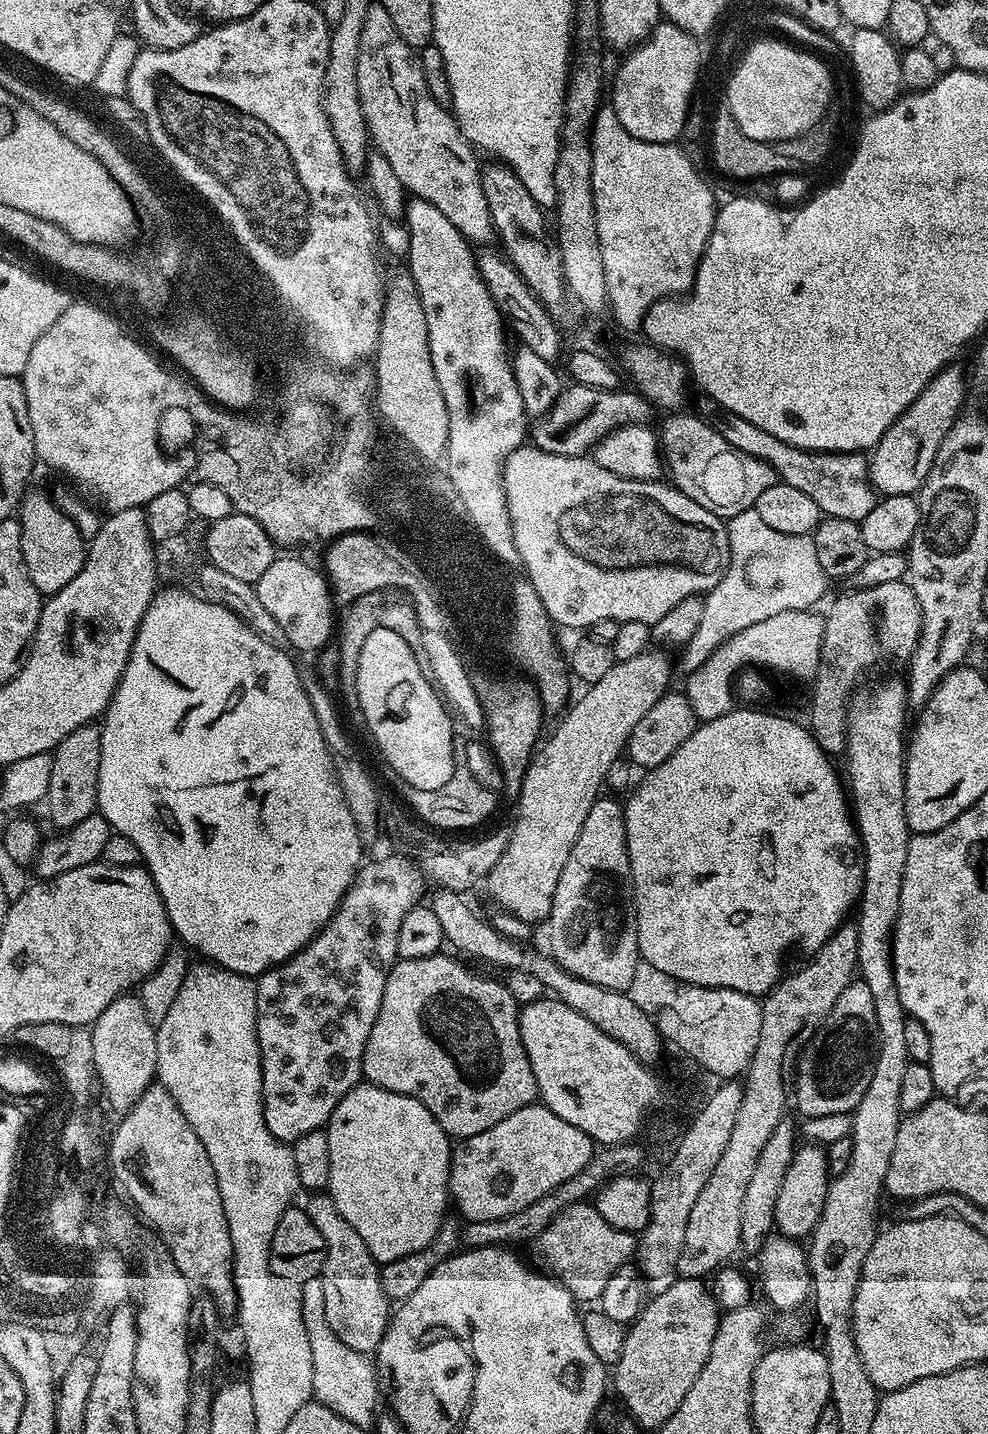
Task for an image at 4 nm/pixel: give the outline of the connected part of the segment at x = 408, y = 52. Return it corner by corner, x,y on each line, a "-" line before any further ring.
379,6
369,10
366,22
362,26
362,40
358,42
356,81
371,147
380,152
386,162
390,162
398,182
402,182
405,193
411,194
415,199
430,202
430,206
438,206
438,210
446,214
446,218
450,218
450,226
458,229
464,239
473,245
491,245
488,243
491,240
493,243
494,229
490,206
486,206
486,194
480,181
481,165
476,164
474,149
461,134
455,115
445,105
434,102
430,90
426,90
426,78
422,74
417,53
409,44
402,42
390,14
386,14
386,10

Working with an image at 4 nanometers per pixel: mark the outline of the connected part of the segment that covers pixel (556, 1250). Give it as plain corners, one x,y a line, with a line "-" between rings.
585,1202
562,1210
562,1214
536,1237
534,1247
537,1258
544,1263
543,1271
566,1286
575,1300
596,1302
602,1290
606,1290
606,1282
635,1257
638,1240
633,1233
610,1226
610,1222
598,1214
595,1203

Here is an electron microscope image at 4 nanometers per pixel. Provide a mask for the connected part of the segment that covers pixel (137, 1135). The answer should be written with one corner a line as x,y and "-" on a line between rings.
159,1082
149,1085
142,1098
138,1098
138,1102
134,1102
131,1110
123,1113
119,1120
120,1125
108,1144
108,1164
112,1167
113,1178
132,1199
131,1207
137,1213
140,1211
156,1227
160,1235
159,1243
167,1248
174,1266
178,1266
181,1274
197,1289
205,1288
203,1291
219,1315
233,1317
236,1313
237,1292
232,1281
232,1243
218,1194
214,1166
210,1166
210,1154
206,1154
206,1146
202,1146
198,1134
194,1134
190,1122
186,1122
186,1114
178,1110
178,1102
174,1102
172,1095

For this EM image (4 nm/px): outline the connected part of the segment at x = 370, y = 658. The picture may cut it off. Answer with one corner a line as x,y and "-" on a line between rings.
379,628
378,630
372,631
371,635
367,636
366,642
362,642
362,650
358,654
358,682
356,683
356,695
354,700
355,703
360,703
360,712
364,715
365,722
368,723
368,732
372,735
373,742
380,747
380,752
384,755
385,762
405,780
409,789
416,788
418,791
434,791
441,789
442,786
446,786
446,782
450,781
455,772
455,746
452,740
453,719
440,692
437,691
432,681
423,669
420,668
419,662
416,660
416,656
412,652
411,647
407,645
407,642
401,635
394,634
394,630

